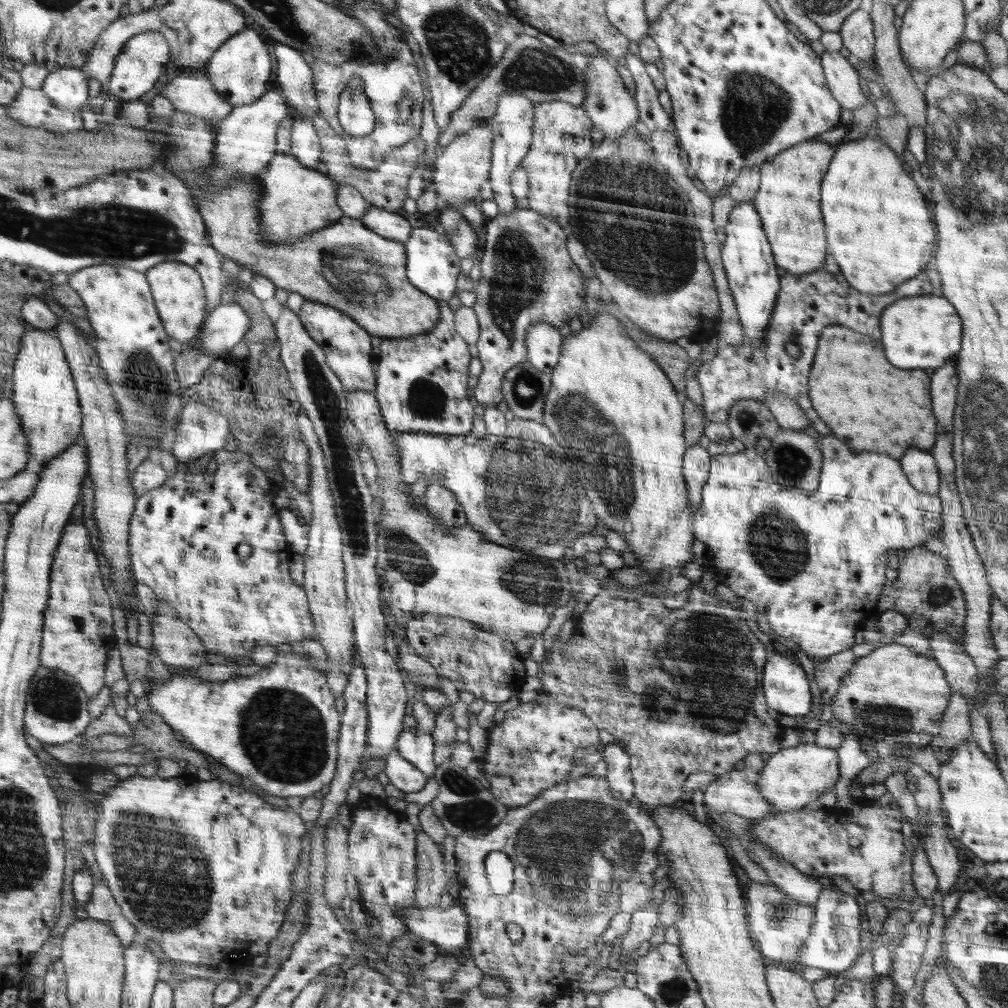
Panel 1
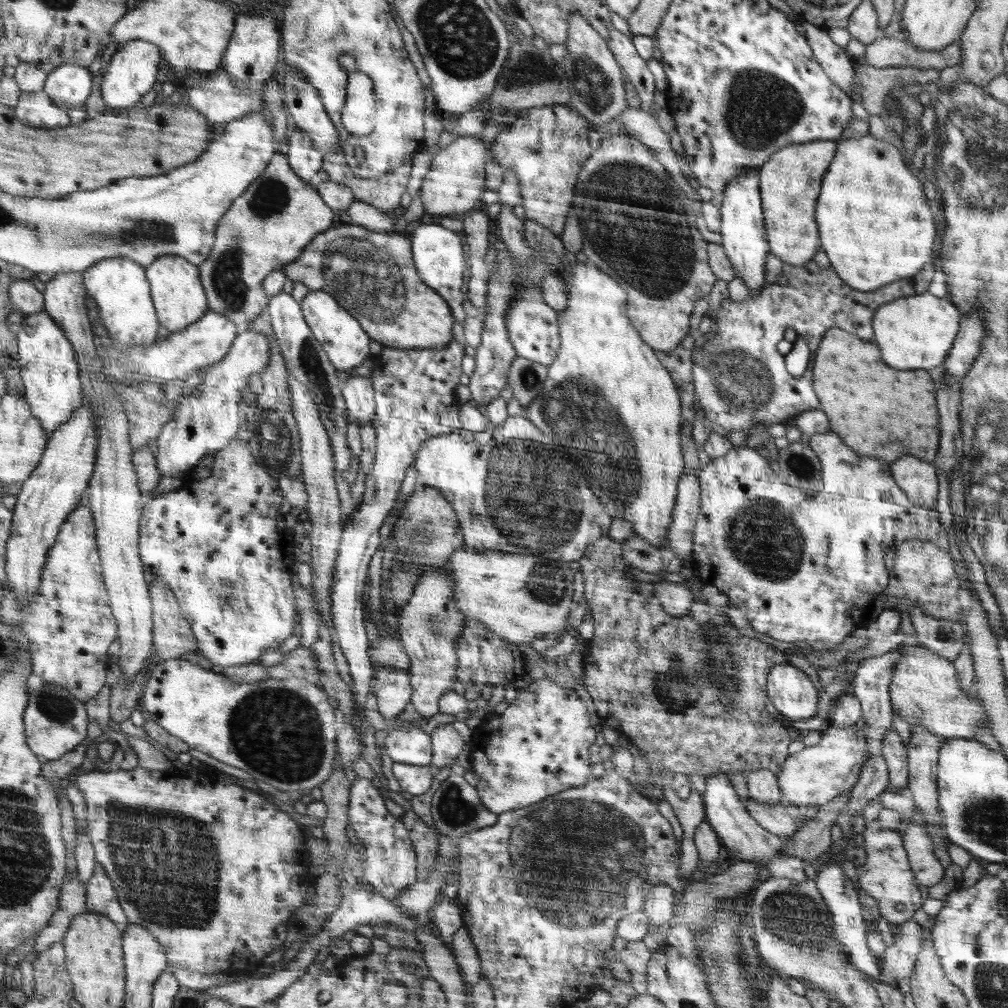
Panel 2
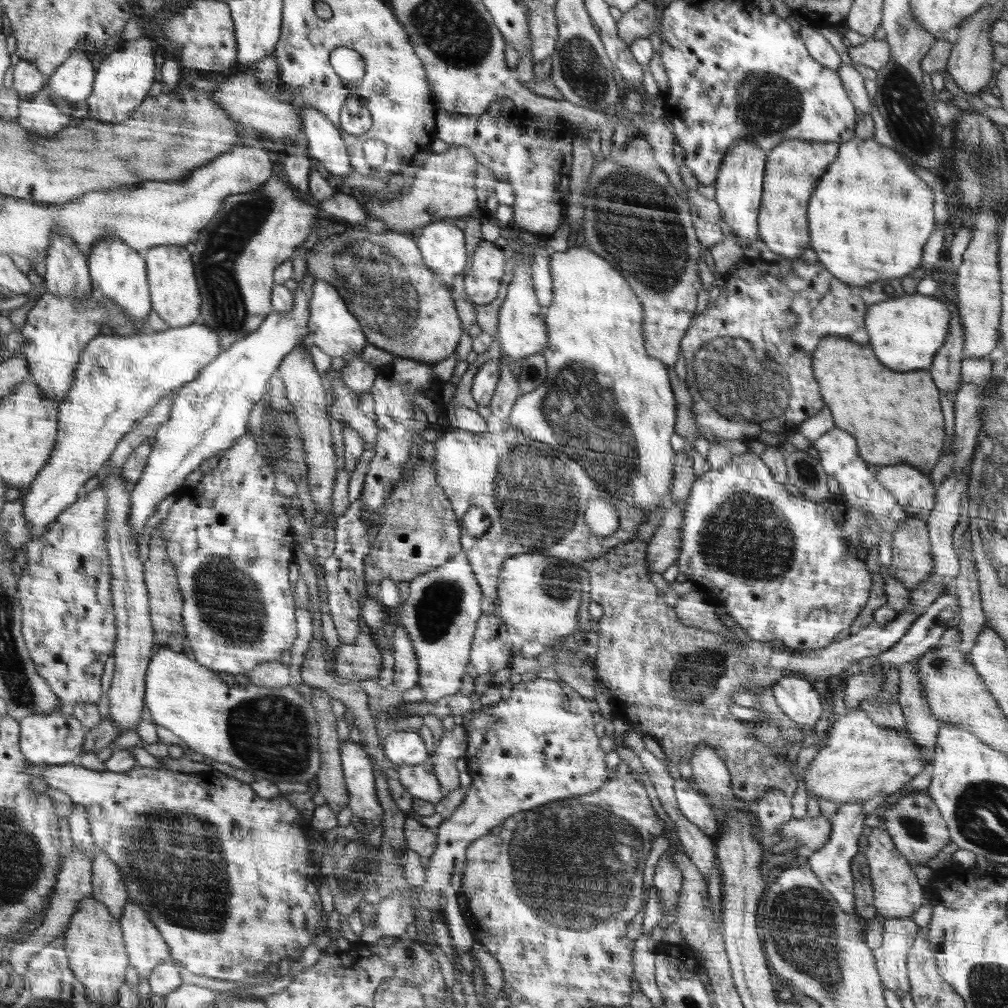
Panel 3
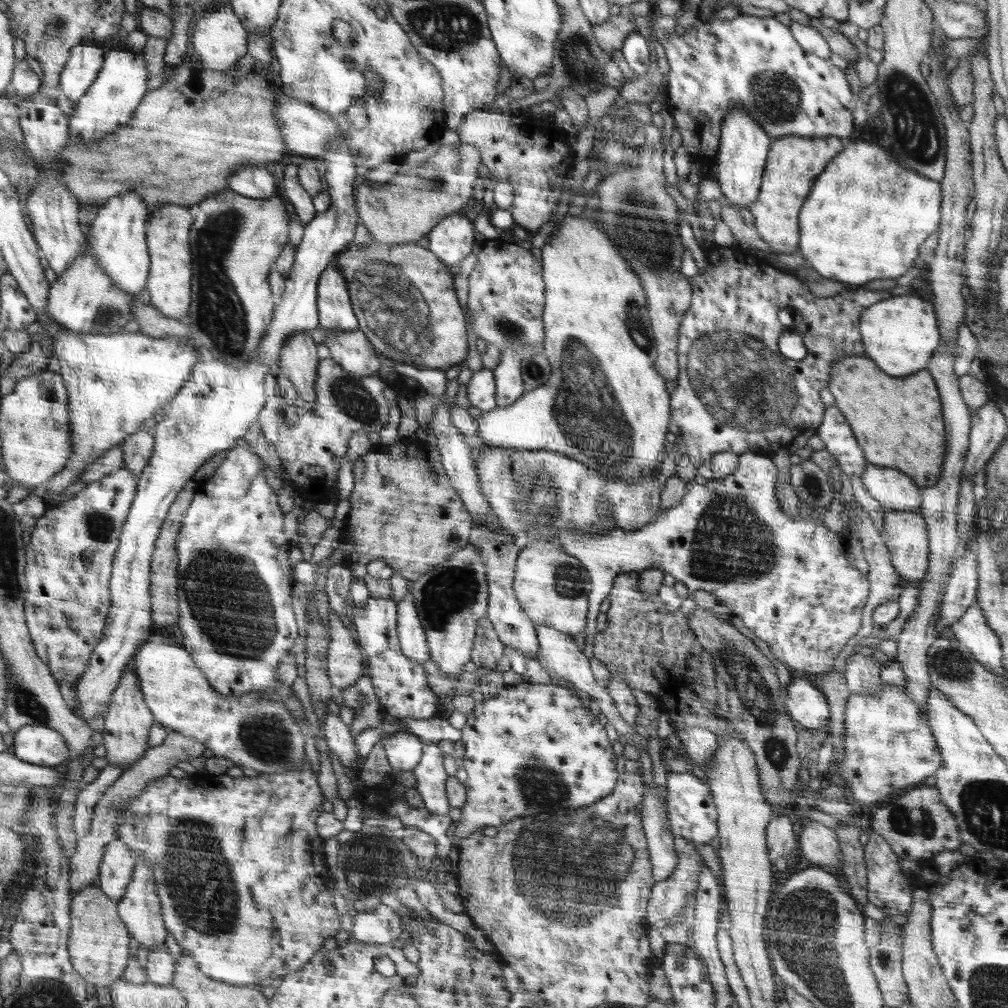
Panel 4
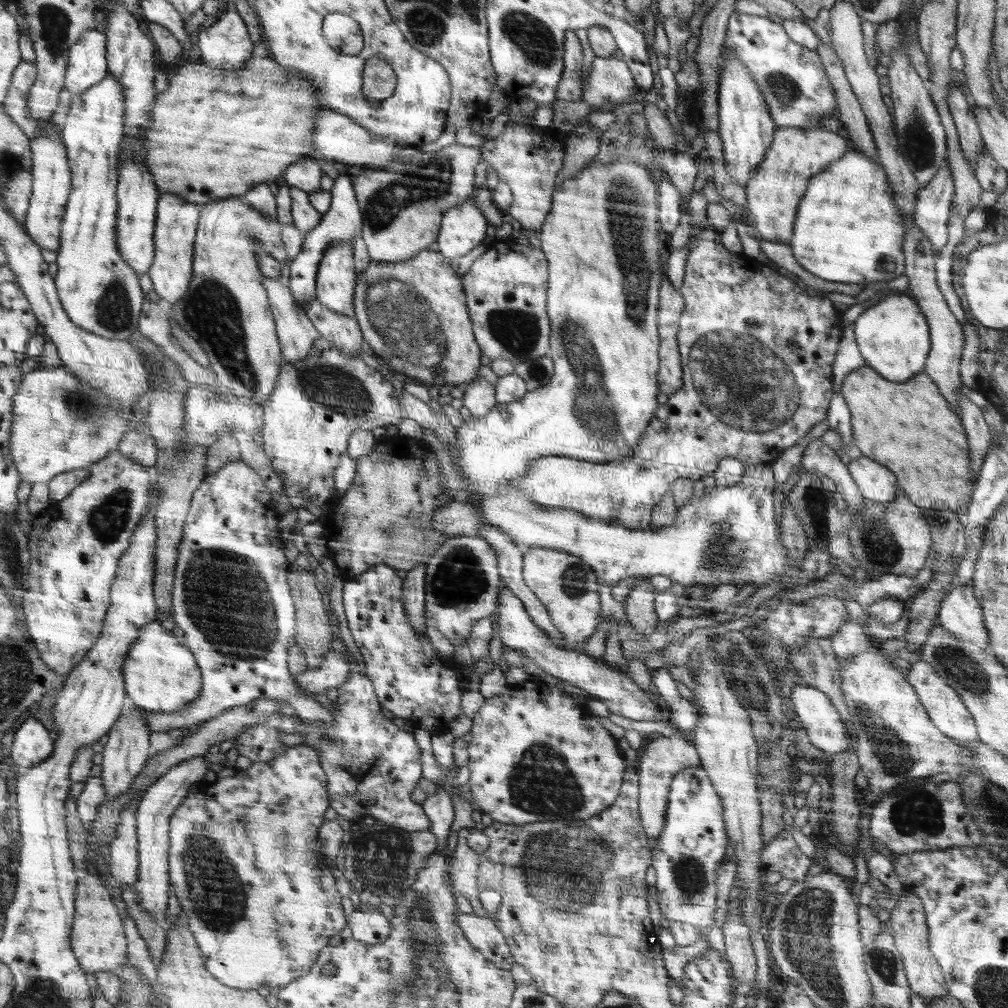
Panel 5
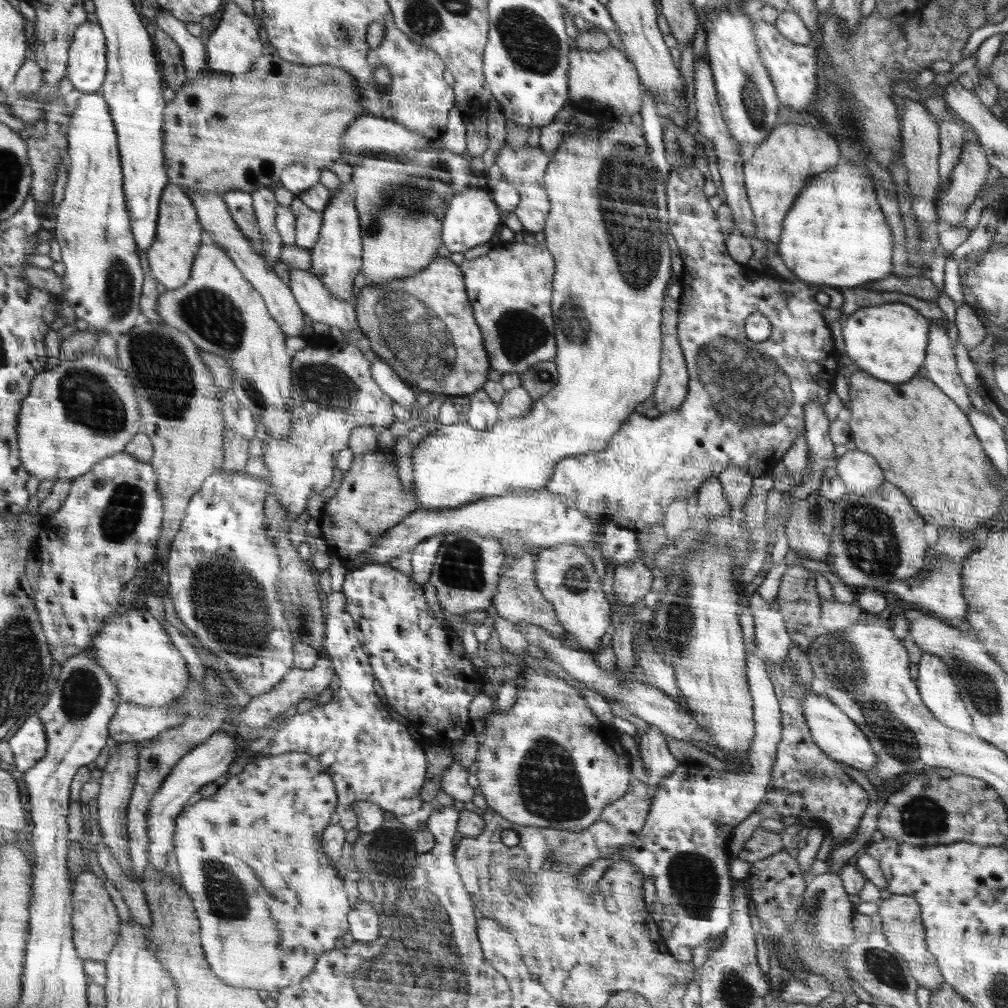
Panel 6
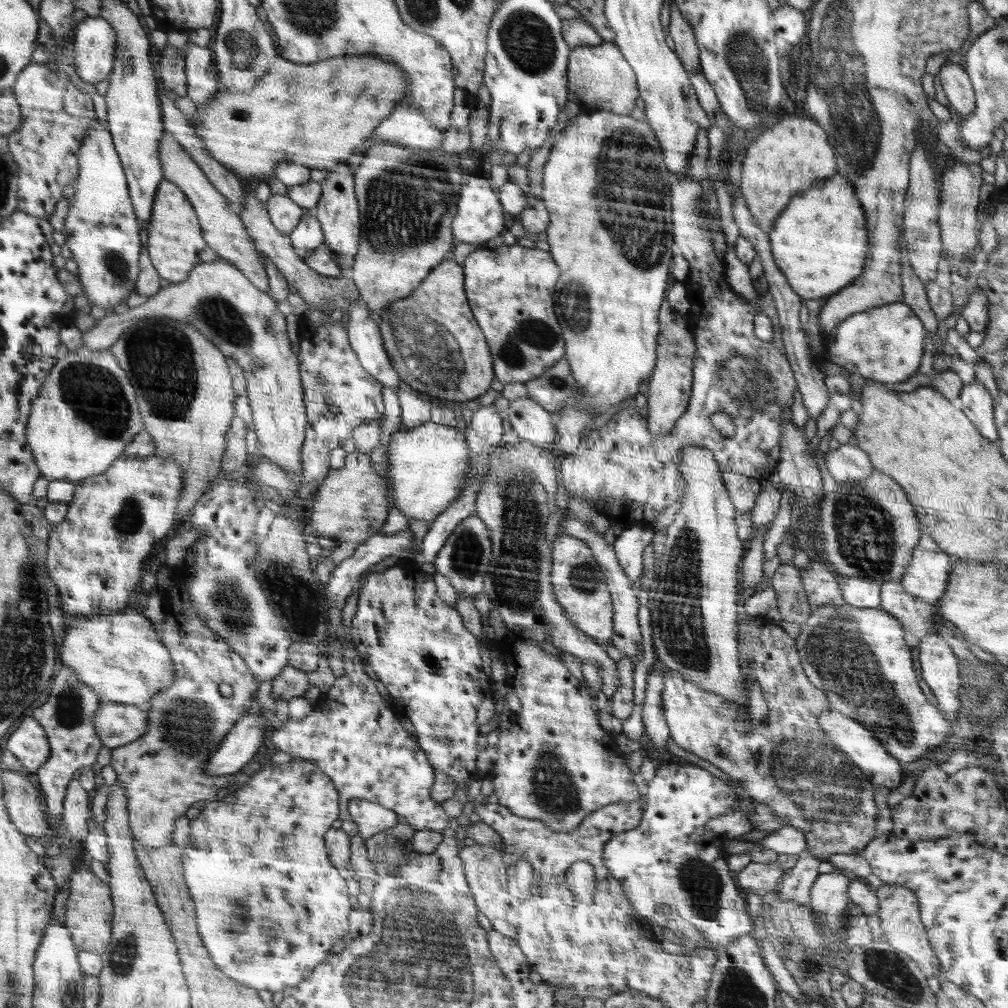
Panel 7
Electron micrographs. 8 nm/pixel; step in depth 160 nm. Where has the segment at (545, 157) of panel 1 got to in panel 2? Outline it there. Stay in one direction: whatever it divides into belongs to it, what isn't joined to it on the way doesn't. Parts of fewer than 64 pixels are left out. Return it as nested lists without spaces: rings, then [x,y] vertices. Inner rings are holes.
[[[553,104],[532,107],[499,133],[495,140],[487,142],[492,158],[505,171],[516,174],[520,182],[522,202],[519,212],[523,220],[535,220],[562,236],[566,214],[572,204],[572,188],[576,176],[586,159],[594,152],[588,145],[590,122],[575,107]]]

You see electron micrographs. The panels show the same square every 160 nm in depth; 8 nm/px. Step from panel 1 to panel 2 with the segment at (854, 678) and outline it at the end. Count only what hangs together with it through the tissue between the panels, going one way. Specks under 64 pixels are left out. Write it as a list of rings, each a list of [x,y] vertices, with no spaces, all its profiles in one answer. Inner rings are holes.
[[[917,643],[905,645],[903,656],[892,673],[891,705],[908,722],[910,730],[920,724],[943,739],[974,739],[977,726],[988,726],[979,696],[963,690],[953,662],[946,657]]]

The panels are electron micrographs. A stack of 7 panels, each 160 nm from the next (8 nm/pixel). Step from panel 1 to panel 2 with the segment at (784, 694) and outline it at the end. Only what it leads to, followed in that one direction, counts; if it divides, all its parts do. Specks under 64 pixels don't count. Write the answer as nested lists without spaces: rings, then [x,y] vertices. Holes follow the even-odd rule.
[[[790,664],[777,665],[771,670],[771,676],[768,677],[768,698],[772,699],[770,707],[775,713],[787,718],[790,721],[806,720],[812,718],[818,710],[818,692],[808,680],[804,672],[794,668]]]

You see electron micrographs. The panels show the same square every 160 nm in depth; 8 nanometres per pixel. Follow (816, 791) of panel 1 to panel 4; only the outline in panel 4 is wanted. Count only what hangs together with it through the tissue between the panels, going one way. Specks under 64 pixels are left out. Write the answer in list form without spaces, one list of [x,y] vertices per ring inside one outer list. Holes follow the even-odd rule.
[[[882,683],[875,695],[850,694],[844,720],[843,754],[839,762],[832,764],[825,782],[844,786],[849,800],[857,807],[886,801],[898,788],[923,782],[943,765],[927,713],[904,688]],[[841,778],[845,782],[840,782]]]

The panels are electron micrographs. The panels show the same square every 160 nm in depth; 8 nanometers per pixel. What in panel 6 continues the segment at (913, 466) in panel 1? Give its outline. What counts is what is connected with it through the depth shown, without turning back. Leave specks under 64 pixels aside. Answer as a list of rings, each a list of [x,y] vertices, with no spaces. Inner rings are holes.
[[[857,449],[840,456],[834,471],[843,480],[848,492],[856,494],[874,492],[886,482],[885,471],[876,464],[876,460]]]

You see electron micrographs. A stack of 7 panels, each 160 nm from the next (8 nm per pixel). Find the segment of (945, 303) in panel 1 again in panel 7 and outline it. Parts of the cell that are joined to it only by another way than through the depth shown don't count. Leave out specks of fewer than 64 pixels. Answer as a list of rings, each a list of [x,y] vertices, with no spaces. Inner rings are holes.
[[[900,301],[853,314],[837,326],[833,349],[827,354],[827,360],[876,383],[902,383],[922,362],[922,344],[927,331],[922,323],[915,311]]]

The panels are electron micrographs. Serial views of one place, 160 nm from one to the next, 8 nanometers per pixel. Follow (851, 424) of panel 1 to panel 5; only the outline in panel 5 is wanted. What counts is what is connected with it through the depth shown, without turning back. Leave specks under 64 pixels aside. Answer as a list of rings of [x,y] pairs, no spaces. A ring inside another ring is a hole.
[[[870,366],[854,369],[844,377],[841,394],[851,410],[856,446],[867,458],[878,460],[897,475],[898,490],[903,492],[925,513],[930,510],[947,508],[958,512],[970,503],[975,480],[969,476],[968,439],[958,416],[948,408],[948,402],[940,394],[939,386],[925,372],[917,374],[902,383],[890,382],[874,372]]]

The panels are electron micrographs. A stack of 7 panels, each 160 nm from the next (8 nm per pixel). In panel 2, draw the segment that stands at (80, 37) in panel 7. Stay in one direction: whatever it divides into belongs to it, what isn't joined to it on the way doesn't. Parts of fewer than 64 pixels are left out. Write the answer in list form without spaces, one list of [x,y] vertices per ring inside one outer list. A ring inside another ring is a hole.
[[[66,63],[48,74],[43,91],[64,110],[84,108],[92,90],[92,77],[88,67]]]

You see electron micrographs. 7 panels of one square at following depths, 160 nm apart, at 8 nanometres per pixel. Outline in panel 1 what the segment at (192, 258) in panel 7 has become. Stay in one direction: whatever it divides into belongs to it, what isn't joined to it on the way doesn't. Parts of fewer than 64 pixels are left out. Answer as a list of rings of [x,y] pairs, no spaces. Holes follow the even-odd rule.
[[[163,262],[145,272],[148,275],[148,282],[152,288],[152,296],[156,300],[156,308],[167,327],[169,335],[178,340],[184,346],[192,341],[198,334],[204,318],[204,288],[200,280],[200,273],[193,266],[183,262]]]

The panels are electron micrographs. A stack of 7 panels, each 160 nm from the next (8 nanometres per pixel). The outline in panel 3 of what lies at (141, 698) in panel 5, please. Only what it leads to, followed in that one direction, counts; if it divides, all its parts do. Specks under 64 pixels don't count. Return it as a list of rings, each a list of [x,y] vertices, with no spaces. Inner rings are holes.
[[[161,646],[151,661],[147,673],[146,698],[149,719],[171,730],[182,742],[186,742],[191,751],[203,754],[206,759],[242,768],[256,778],[266,778],[274,784],[308,784],[318,776],[321,768],[318,711],[312,705],[310,696],[298,693],[294,684],[278,687],[254,684],[231,686],[218,678],[214,671],[196,662],[192,656],[175,652],[168,646]]]

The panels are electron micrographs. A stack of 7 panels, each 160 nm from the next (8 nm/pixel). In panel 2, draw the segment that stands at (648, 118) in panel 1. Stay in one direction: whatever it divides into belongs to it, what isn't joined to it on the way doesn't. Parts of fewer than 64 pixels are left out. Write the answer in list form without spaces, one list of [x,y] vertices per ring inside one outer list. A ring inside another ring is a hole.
[[[610,28],[610,40],[607,42],[608,49],[614,55],[616,62],[621,66],[625,78],[636,89],[641,100],[641,105],[636,107],[652,116],[656,116],[659,107],[654,104],[655,80],[647,67],[647,61],[638,55],[630,38],[623,33]]]

